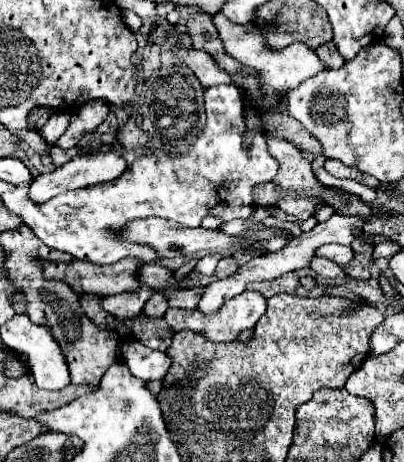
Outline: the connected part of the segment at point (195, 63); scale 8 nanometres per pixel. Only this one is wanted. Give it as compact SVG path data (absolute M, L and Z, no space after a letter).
M175 45L173 51L175 51L177 57L185 59L185 63L193 69L193 73L197 75L197 79L203 83L205 89L213 87L213 85L219 85L219 83L227 83L227 85L233 83L231 75L227 71L223 71L209 53L195 51L195 49L187 51L187 49L179 47L179 45Z

